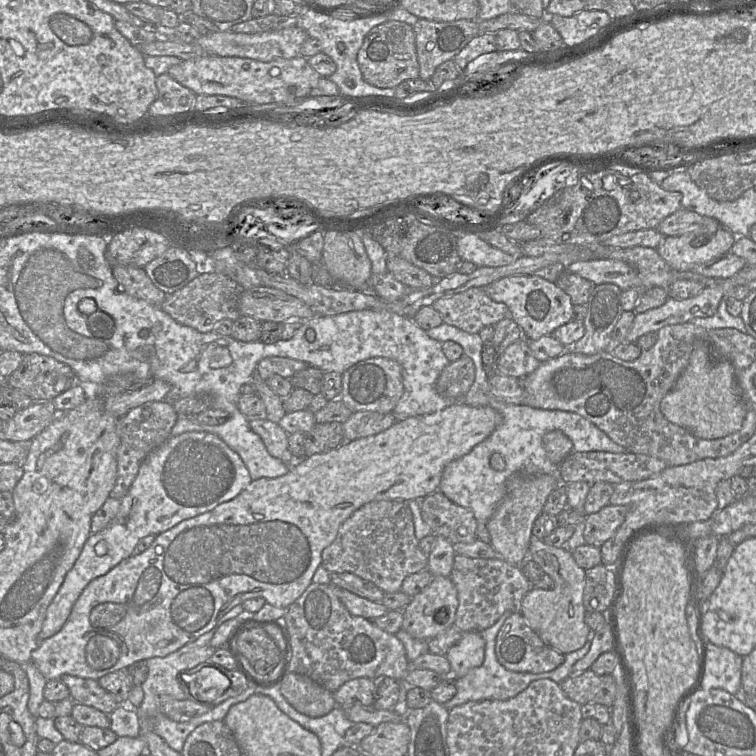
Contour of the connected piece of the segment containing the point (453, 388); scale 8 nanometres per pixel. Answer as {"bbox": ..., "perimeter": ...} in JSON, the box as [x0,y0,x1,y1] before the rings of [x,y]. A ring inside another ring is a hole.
{"bbox":[436,354,475,401],"perimeter":[[[465,354],[447,364],[440,372],[436,383],[436,391],[443,397],[464,401],[464,396],[475,380],[475,366],[471,358]]]}

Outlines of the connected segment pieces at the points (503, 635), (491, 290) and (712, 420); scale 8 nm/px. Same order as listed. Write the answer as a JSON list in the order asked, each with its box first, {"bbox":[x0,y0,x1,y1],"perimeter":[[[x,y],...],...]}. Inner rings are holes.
[{"bbox":[495,613,565,672],"perimeter":[[[512,613],[505,620],[496,637],[495,651],[499,663],[514,672],[549,672],[565,659],[564,654],[543,642],[521,613]]]},{"bbox":[485,275,573,340],"perimeter":[[[515,275],[500,278],[485,287],[486,294],[495,302],[507,305],[510,318],[520,327],[526,340],[537,340],[551,335],[558,327],[573,319],[571,298],[555,283],[535,275]]]},{"bbox":[660,344,746,440],"perimeter":[[[699,344],[693,349],[688,365],[661,400],[660,411],[669,422],[686,429],[697,438],[707,440],[723,438],[738,431],[746,415],[732,364],[714,358],[707,344]]]}]

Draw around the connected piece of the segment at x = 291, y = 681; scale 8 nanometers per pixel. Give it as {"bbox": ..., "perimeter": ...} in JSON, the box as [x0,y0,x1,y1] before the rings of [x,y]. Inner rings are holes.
{"bbox":[280,672,337,718],"perimeter":[[[288,672],[280,683],[281,694],[298,712],[313,718],[331,712],[337,703],[334,692],[307,676]]]}

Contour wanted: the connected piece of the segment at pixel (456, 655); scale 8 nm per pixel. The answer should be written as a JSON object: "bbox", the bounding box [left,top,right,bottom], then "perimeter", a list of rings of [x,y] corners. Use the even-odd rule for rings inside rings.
{"bbox":[446,632,485,678],"perimeter":[[[464,632],[461,640],[448,650],[446,658],[451,665],[451,675],[455,678],[464,676],[483,664],[485,640],[480,632]]]}

